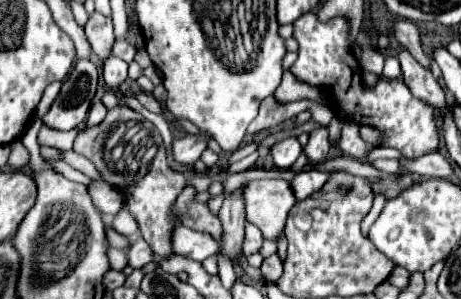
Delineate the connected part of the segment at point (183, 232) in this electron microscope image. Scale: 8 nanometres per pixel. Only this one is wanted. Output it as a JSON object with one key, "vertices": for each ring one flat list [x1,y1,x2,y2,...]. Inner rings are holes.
{"vertices":[[178,225,174,229,172,247,174,247,174,251,172,251,174,255,182,255,182,257,188,257,188,259,194,259,194,261,204,261,206,257,220,251,218,243,210,235,192,231,184,225]]}

